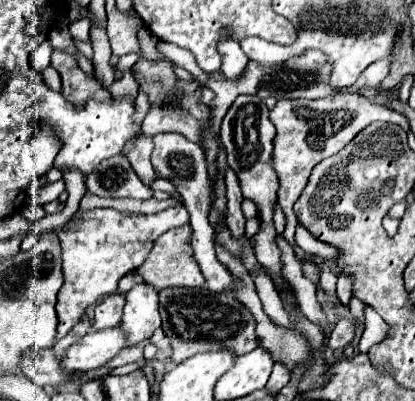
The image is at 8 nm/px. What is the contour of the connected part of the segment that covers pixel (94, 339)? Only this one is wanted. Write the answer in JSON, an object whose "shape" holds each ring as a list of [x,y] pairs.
{"shape":[[[113,326],[101,332],[93,330],[61,356],[61,368],[69,374],[75,370],[101,368],[123,348],[125,348],[125,332],[121,332],[121,326]]]}

